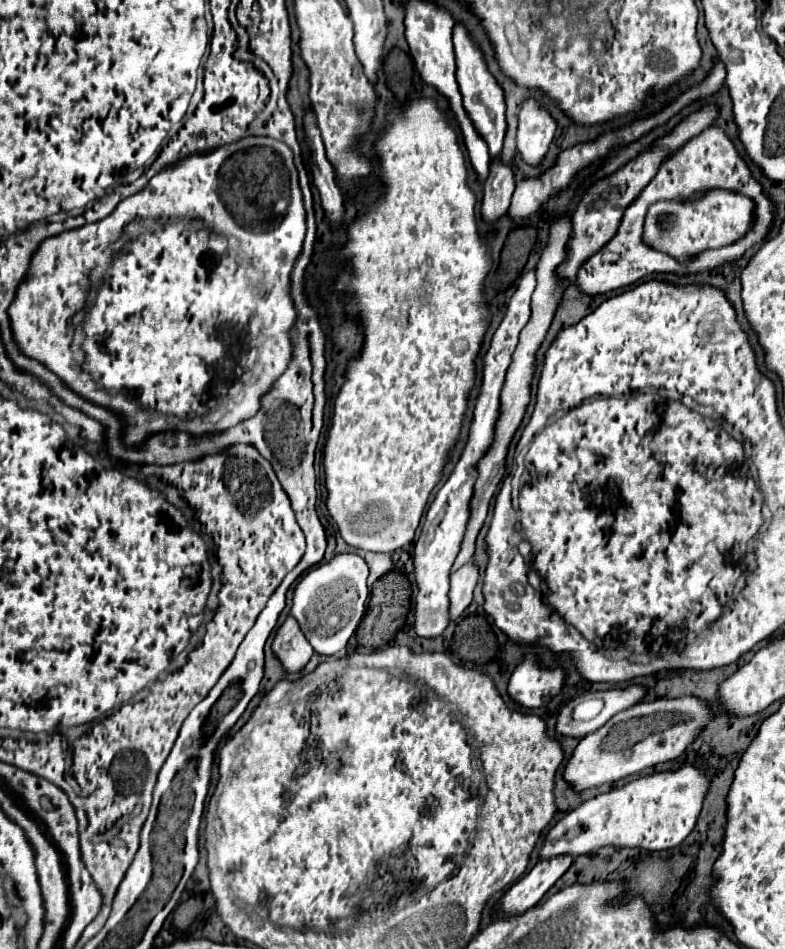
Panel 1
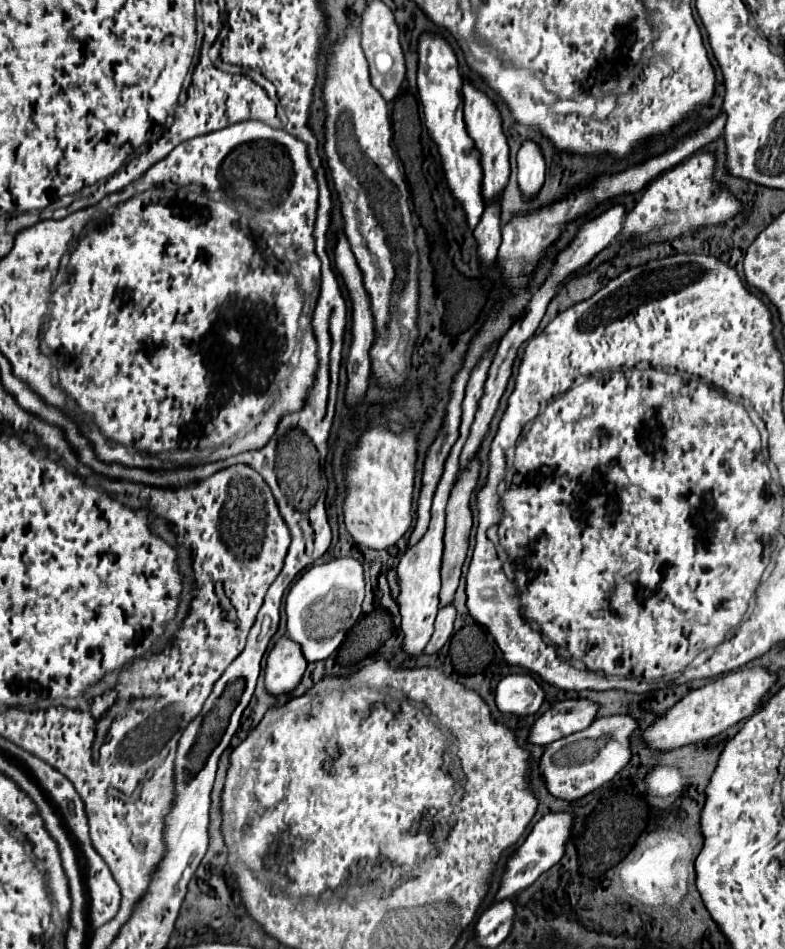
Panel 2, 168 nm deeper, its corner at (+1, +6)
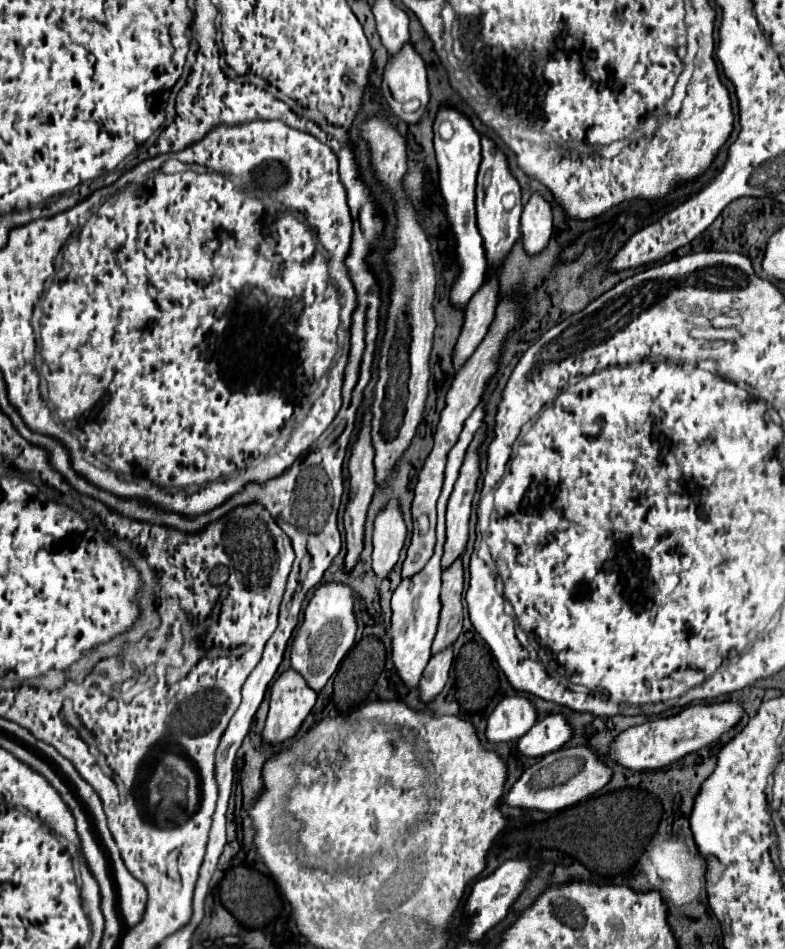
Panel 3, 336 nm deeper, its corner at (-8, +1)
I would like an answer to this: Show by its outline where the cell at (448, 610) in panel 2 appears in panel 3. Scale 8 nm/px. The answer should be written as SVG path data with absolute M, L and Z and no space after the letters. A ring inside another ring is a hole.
M448 648L448 652L440 652L440 656L432 656L430 658L430 662L428 662L428 666L426 666L424 674L422 674L422 680L418 684L420 700L424 704L434 702L440 696L440 692L444 690L452 660L454 660L452 648Z

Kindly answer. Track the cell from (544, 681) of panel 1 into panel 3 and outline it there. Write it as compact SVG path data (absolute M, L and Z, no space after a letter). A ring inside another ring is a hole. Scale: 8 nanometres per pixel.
M506 696L488 716L486 740L492 744L514 742L522 738L536 722L534 706L522 696Z

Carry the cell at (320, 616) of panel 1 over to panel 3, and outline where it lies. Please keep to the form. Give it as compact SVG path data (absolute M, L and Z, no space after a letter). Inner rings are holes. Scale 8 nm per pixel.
M326 582L318 586L304 610L304 622L292 642L292 668L306 680L308 688L316 694L324 690L328 680L338 670L342 658L352 648L356 636L354 594L344 584Z

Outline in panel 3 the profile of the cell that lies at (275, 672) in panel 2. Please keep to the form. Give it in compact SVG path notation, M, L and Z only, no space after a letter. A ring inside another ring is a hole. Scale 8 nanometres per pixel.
M286 670L272 684L270 690L270 710L266 718L266 726L262 730L262 742L268 746L284 744L292 740L310 710L316 704L316 694L296 676L296 672Z

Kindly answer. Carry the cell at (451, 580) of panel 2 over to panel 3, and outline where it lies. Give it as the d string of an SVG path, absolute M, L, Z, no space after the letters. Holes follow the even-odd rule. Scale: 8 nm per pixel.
M456 560L452 568L444 570L442 574L442 592L440 592L440 602L442 602L442 612L440 612L440 622L438 622L438 632L432 644L432 654L438 654L458 640L462 632L462 586L464 586L464 570L462 570L462 560Z

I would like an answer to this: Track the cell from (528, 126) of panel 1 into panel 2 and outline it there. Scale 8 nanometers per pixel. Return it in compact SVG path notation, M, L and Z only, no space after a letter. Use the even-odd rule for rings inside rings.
M525 139L519 153L517 153L517 165L519 165L519 187L527 197L533 197L545 179L545 159L541 153L541 147L533 139Z

